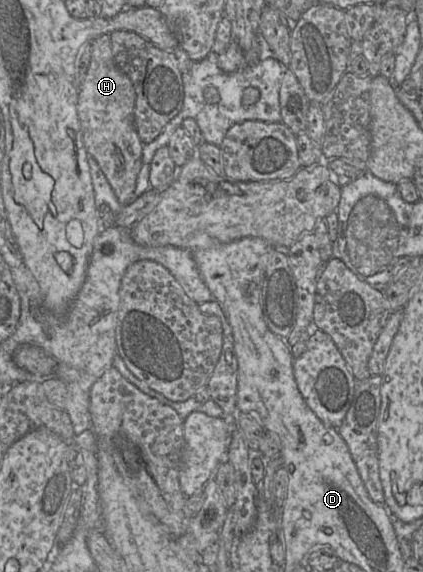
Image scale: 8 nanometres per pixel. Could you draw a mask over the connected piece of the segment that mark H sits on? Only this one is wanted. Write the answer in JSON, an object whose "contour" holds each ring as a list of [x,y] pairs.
{"contour":[[[104,34],[92,42],[92,54],[86,77],[79,88],[77,112],[83,144],[112,187],[121,205],[134,198],[136,181],[142,167],[143,143],[134,124],[136,94],[128,76],[116,65],[110,35]]]}

